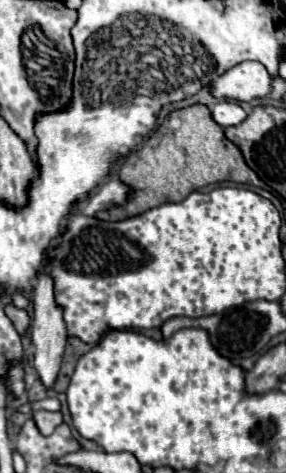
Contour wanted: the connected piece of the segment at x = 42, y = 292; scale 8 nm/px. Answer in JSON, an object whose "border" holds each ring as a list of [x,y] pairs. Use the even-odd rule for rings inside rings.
{"border":[[[40,274],[38,280],[36,280],[36,288],[34,288],[34,320],[32,320],[32,326],[30,326],[30,336],[32,336],[32,344],[34,344],[34,368],[36,368],[42,384],[46,388],[54,388],[54,382],[56,382],[58,372],[60,372],[62,354],[64,354],[68,334],[66,334],[66,324],[62,320],[62,310],[54,304],[54,290],[52,290],[50,276]]]}

